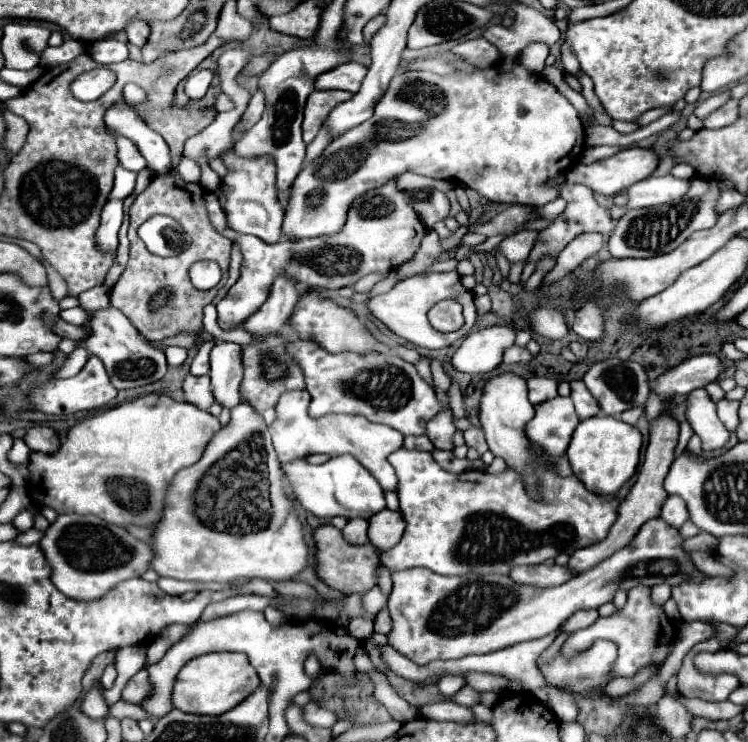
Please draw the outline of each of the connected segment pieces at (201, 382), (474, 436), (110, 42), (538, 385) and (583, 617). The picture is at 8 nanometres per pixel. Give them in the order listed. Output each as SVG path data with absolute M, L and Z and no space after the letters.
M187 376L183 382L183 394L185 400L193 406L199 406L201 410L209 410L215 404L213 392L211 392L211 382L209 376Z
M473 428L473 430L467 430L463 434L465 434L465 442L469 446L473 446L479 452L479 456L487 450L487 442L485 442L485 436L483 436L483 430L481 428Z
M103 38L99 42L89 44L89 54L99 64L113 64L113 62L125 60L129 52L127 52L125 42L115 40L115 38Z
M539 376L529 378L527 386L529 386L529 402L533 406L539 406L539 402L547 402L557 396L557 382L551 378L539 378Z
M595 610L577 612L577 614L573 614L573 616L563 624L563 632L575 632L575 630L579 630L579 628L587 628L587 626L591 626L597 618L599 618L599 614L597 614Z

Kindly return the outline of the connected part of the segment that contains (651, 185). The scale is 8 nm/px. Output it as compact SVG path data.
M651 176L647 180L641 180L633 184L629 194L629 208L651 208L659 204L667 204L673 200L679 200L683 194L687 194L691 186L691 180L675 178L675 176Z

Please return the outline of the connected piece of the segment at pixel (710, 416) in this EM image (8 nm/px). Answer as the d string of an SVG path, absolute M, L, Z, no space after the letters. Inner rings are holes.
M703 388L693 390L687 396L685 416L687 416L687 422L691 424L693 432L701 438L701 448L705 452L721 450L729 442L731 432L717 418L715 402L709 398L709 394Z

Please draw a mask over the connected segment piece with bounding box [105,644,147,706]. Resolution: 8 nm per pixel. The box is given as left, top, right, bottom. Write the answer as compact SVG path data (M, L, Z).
M135 644L135 646L125 646L117 650L115 664L117 664L117 680L111 690L105 690L105 700L107 704L115 704L121 700L121 690L129 682L129 678L139 670L145 668L147 660L147 646L145 644Z

